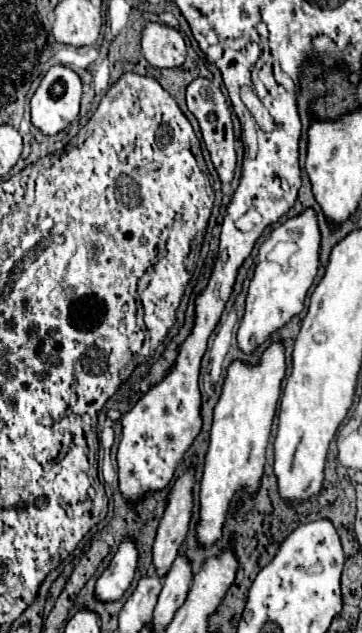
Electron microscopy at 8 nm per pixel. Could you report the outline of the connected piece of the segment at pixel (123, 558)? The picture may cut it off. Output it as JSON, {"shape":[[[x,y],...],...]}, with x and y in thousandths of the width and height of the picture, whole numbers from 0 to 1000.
{"shape":[[[343,852],[331,858],[326,874],[309,880],[298,899],[276,908],[260,927],[260,946],[276,953],[326,949],[348,930],[365,924],[370,902],[376,902],[381,870],[365,852]]]}

